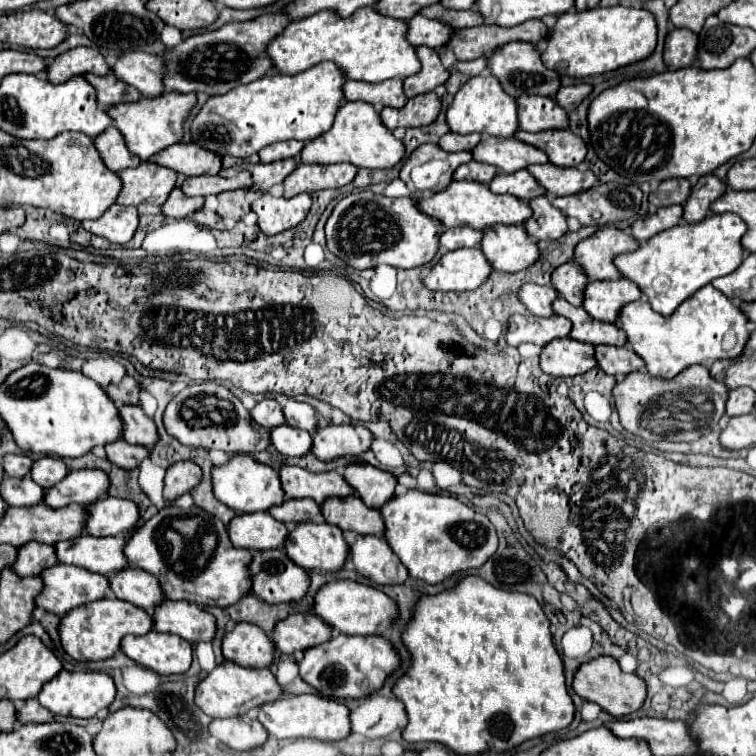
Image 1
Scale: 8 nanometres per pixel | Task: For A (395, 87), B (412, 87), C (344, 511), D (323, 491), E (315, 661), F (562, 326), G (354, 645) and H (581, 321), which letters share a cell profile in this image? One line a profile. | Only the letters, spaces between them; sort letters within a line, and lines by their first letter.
A
B
C
D
E G
F
H

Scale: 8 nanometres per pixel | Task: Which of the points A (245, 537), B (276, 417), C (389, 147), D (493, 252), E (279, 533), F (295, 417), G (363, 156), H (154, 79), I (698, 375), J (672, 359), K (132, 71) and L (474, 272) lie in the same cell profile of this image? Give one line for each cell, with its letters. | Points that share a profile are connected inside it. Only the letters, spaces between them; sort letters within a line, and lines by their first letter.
A E
B
C G
D
F
H K
I
J
L

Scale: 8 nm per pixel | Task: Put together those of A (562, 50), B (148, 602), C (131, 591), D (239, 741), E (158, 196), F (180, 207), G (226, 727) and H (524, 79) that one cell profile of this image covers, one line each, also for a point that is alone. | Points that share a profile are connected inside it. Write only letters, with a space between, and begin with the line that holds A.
A
B C
D G
E
F
H

